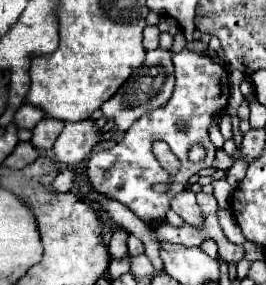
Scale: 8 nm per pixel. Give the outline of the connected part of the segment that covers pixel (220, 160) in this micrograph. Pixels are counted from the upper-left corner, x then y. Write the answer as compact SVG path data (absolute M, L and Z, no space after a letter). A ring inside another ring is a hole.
M223 149L217 150L213 163L214 168L227 171L233 164L234 161L230 155L228 155Z

